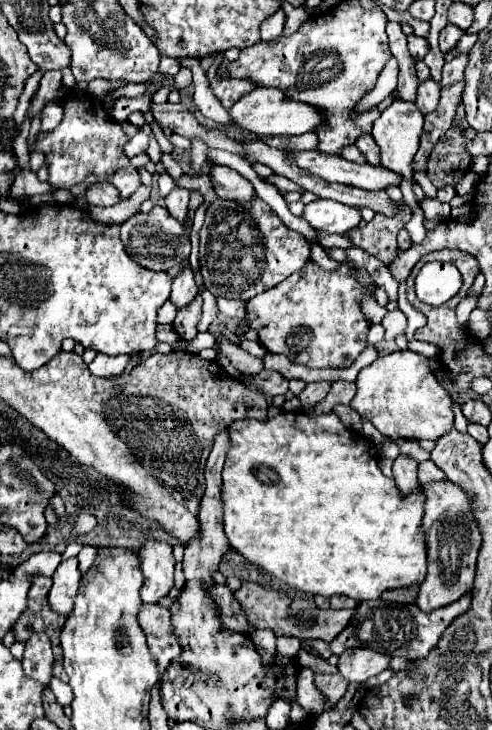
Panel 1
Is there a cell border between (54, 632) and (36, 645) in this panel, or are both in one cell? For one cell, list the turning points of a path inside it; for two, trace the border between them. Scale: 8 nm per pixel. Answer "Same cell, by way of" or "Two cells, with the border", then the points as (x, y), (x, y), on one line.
Two cells, with the border (33, 633), (42, 632), (48, 635), (48, 637), (50, 637), (52, 649), (54, 652), (52, 677)

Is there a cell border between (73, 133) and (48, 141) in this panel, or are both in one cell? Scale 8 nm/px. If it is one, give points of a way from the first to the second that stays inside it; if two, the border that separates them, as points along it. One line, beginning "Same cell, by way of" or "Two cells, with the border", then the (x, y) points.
Same cell, by way of (49, 138)

